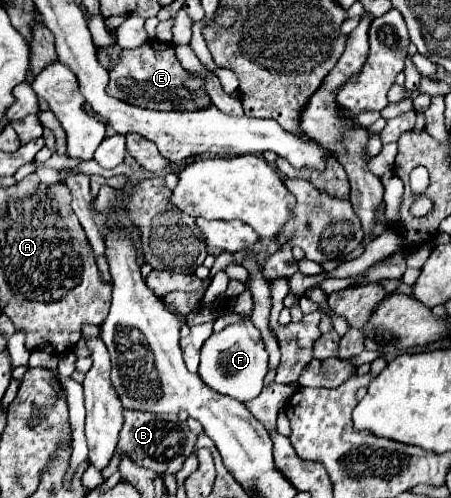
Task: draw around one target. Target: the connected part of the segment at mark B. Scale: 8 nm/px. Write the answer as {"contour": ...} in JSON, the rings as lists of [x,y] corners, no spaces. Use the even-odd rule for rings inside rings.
{"contour":[[[125,409],[123,417],[125,417],[125,423],[121,429],[119,447],[117,447],[115,459],[109,463],[109,467],[103,469],[105,477],[111,477],[117,471],[121,453],[127,453],[135,463],[139,463],[141,467],[149,467],[155,473],[175,475],[177,471],[181,471],[185,459],[195,451],[197,437],[189,431],[187,423],[183,423],[177,415],[153,415],[153,413],[145,413],[145,411],[127,411]]]}

